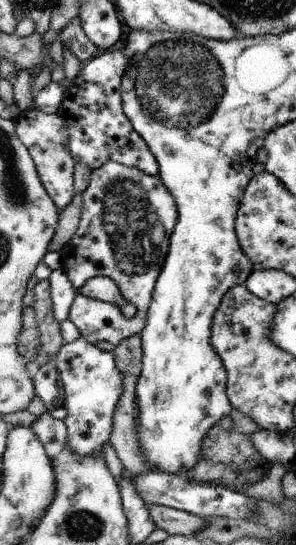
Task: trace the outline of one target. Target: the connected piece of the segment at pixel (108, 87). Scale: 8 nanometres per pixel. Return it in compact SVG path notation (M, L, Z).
M122 44L96 54L83 64L78 76L71 79L56 113L63 117L68 128L68 150L75 163L84 162L94 171L105 162L116 161L158 176L158 161L122 110L121 80L126 66L128 58Z

